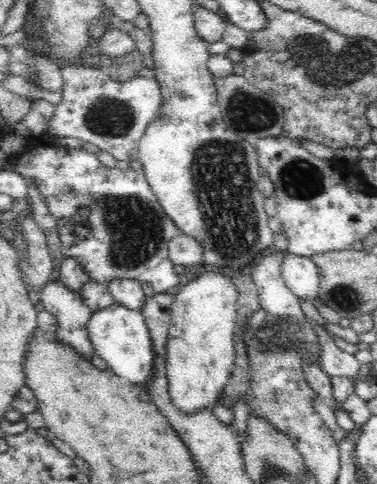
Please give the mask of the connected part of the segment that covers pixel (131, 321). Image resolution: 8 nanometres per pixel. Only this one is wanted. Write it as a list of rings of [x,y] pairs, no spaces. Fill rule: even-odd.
[[[114,304],[91,315],[89,320],[87,325],[89,340],[96,354],[107,362],[108,369],[129,383],[147,388],[147,381],[151,381],[151,375],[153,375],[155,352],[153,352],[153,343],[145,316],[139,311],[132,311],[127,307]]]

